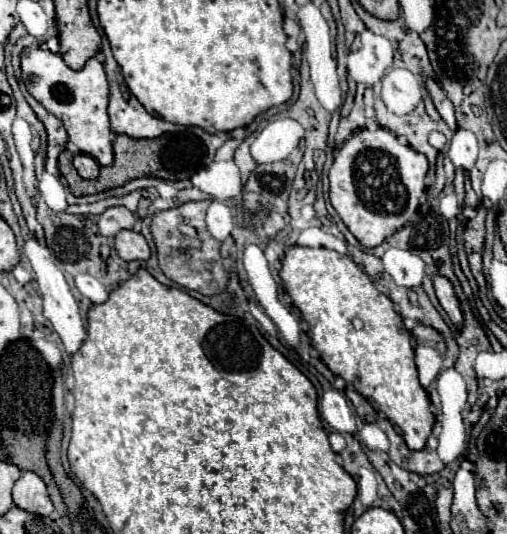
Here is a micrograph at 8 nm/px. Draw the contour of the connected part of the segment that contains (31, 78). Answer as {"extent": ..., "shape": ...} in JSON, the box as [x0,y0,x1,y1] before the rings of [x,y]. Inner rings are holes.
{"extent":[20,48,112,166],"shape":[[[24,48],[20,54],[22,78],[28,92],[58,120],[64,122],[70,142],[82,152],[92,156],[100,166],[110,166],[112,154],[112,130],[108,122],[108,80],[102,64],[90,58],[82,70],[70,70],[58,54],[42,48]]]}

